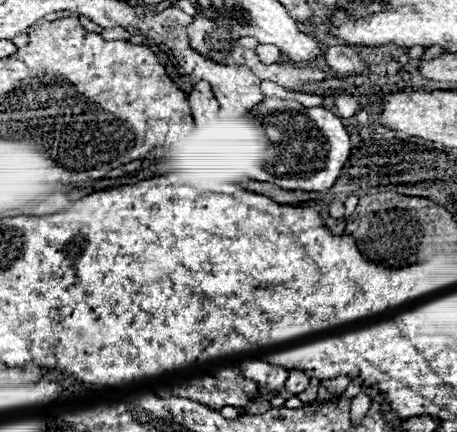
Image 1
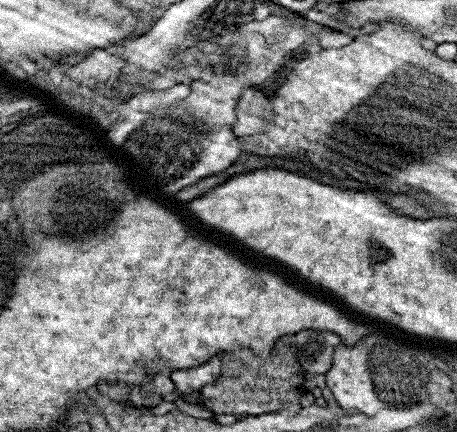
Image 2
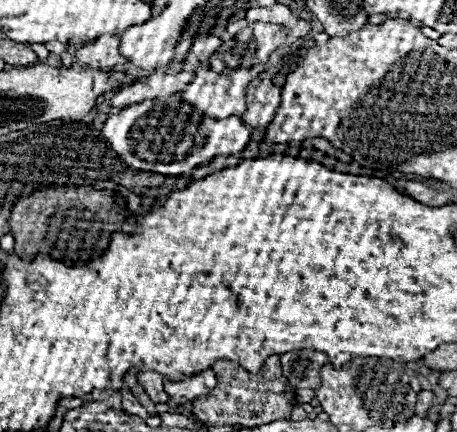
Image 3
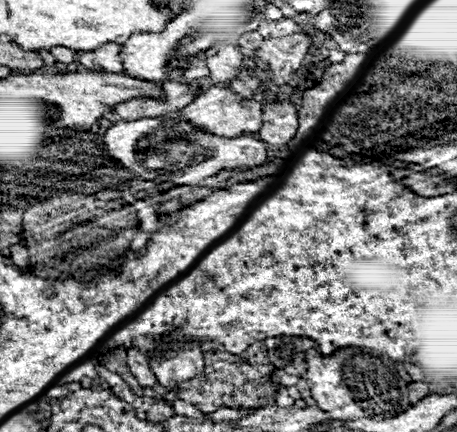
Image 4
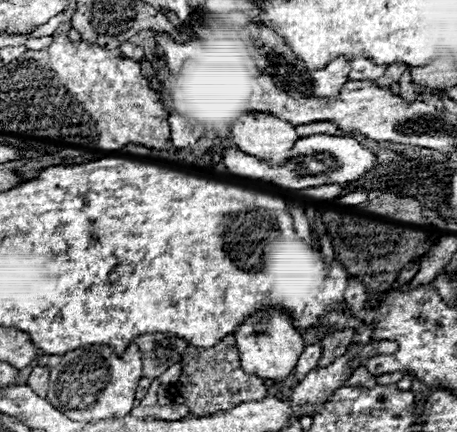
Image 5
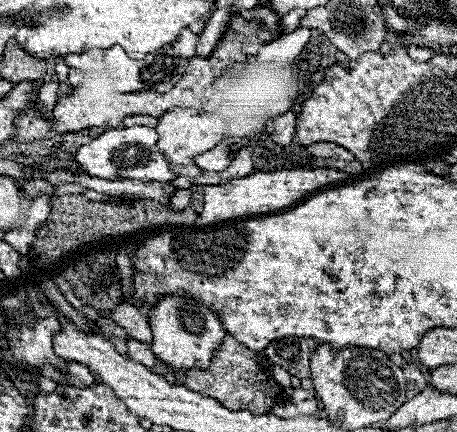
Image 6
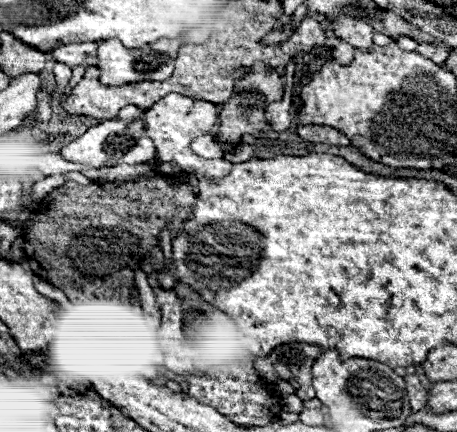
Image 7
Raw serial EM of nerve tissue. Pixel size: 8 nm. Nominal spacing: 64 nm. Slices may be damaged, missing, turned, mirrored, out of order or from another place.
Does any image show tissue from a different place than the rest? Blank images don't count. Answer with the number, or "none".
none

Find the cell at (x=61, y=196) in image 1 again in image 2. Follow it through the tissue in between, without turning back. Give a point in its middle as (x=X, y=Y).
(x=402, y=205)

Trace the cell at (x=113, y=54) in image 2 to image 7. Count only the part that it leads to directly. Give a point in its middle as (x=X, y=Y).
(x=73, y=55)

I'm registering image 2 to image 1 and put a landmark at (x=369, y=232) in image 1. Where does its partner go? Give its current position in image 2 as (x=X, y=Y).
(x=104, y=195)

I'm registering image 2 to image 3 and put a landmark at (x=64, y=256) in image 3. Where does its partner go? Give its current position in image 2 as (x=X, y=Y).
(x=73, y=239)

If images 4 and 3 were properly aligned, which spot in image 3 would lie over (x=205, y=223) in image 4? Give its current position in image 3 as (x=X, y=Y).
(x=194, y=211)

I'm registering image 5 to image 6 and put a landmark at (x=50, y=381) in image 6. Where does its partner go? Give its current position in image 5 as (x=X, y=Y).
(x=404, y=377)

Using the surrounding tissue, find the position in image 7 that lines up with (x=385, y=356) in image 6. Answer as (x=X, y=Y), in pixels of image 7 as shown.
(x=391, y=369)

